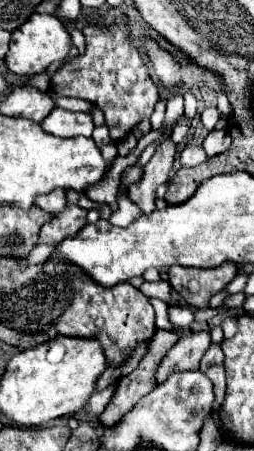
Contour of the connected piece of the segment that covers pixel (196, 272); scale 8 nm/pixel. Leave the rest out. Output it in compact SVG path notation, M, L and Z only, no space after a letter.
M227 261L215 269L197 269L197 267L171 267L169 283L175 287L187 301L187 305L205 309L209 299L225 289L229 281L237 275L237 265Z

